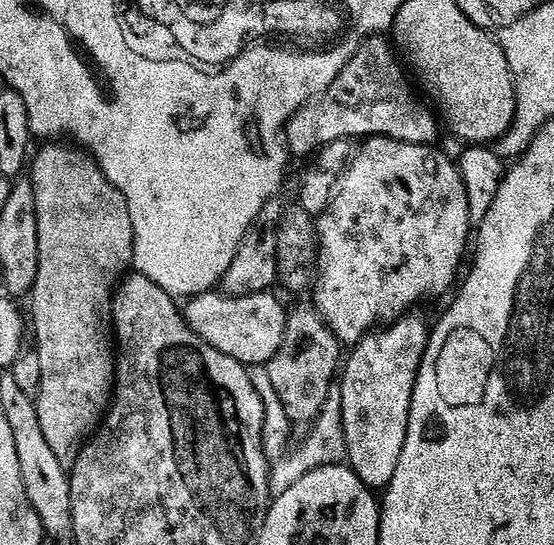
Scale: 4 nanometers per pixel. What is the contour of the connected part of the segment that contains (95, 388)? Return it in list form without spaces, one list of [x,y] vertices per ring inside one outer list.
[[[63,142],[43,146],[30,161],[29,179],[35,191],[39,223],[39,265],[37,278],[29,288],[35,336],[39,339],[37,355],[43,371],[37,407],[49,450],[57,454],[57,462],[63,468],[70,470],[113,403],[117,367],[117,352],[113,347],[113,293],[132,267],[135,231],[123,195],[105,178],[102,167],[78,147]]]

